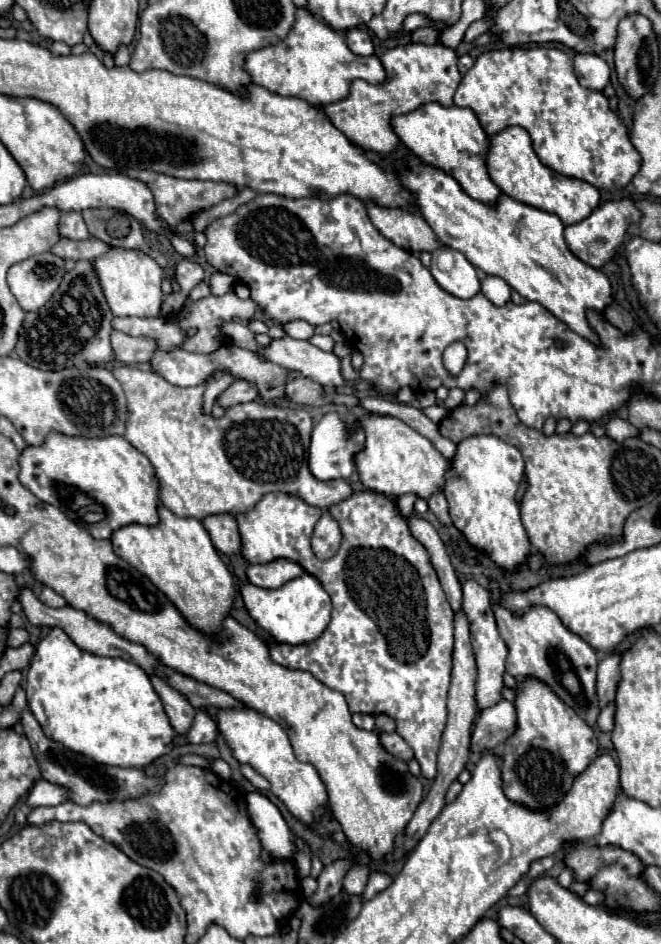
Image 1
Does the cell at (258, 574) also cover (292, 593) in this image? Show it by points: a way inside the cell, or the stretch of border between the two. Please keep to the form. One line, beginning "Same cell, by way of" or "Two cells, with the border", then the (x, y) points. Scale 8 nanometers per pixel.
Two cells, with the border (248, 582), (264, 589), (277, 589), (282, 587), (282, 585), (288, 584), (288, 581), (301, 577), (305, 572)

